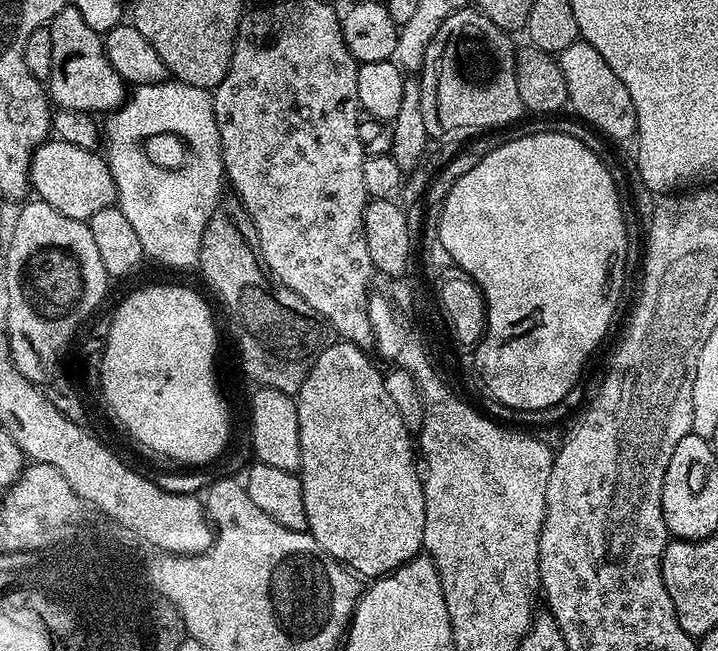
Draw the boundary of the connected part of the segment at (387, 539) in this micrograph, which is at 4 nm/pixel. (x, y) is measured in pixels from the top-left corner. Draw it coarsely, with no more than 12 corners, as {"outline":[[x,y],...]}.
{"outline":[[333,342],[294,399],[308,531],[357,577],[424,546],[414,436]]}

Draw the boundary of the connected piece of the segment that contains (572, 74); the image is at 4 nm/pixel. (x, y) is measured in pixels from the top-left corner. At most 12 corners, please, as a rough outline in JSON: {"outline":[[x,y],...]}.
{"outline":[[578,38],[558,53],[568,104],[605,137],[636,135],[634,102]]}

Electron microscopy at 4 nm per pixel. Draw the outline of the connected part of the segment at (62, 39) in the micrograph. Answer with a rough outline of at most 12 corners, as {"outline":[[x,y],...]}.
{"outline":[[62,9],[47,27],[51,103],[107,114],[126,85],[101,33]]}

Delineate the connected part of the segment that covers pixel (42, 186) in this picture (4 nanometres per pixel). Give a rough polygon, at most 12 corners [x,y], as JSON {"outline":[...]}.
{"outline":[[49,138],[32,151],[31,191],[87,222],[116,204],[99,151]]}

